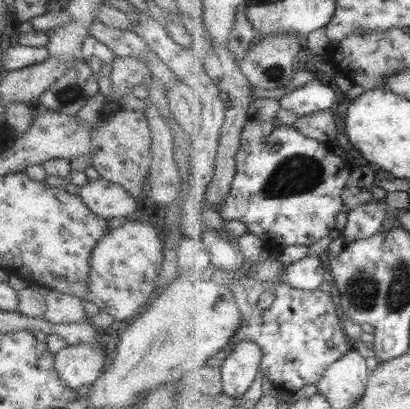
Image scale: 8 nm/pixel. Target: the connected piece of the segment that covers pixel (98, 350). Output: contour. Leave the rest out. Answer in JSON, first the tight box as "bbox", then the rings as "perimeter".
{"bbox":[53,339,106,391],"perimeter":[[[97,339],[97,343],[79,343],[79,345],[63,345],[53,357],[53,367],[59,375],[59,379],[63,381],[65,388],[77,391],[78,388],[92,386],[94,381],[103,372],[103,359],[106,355],[106,349],[101,346],[101,341]]]}

